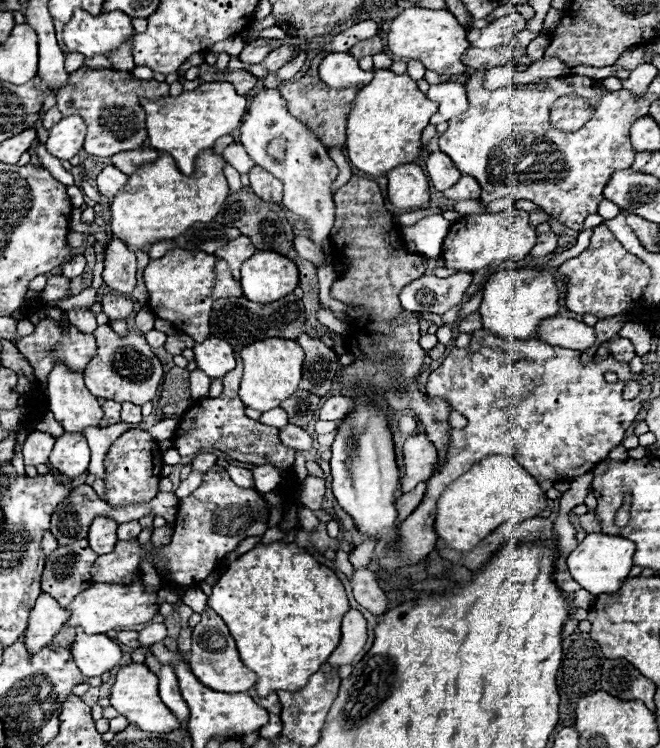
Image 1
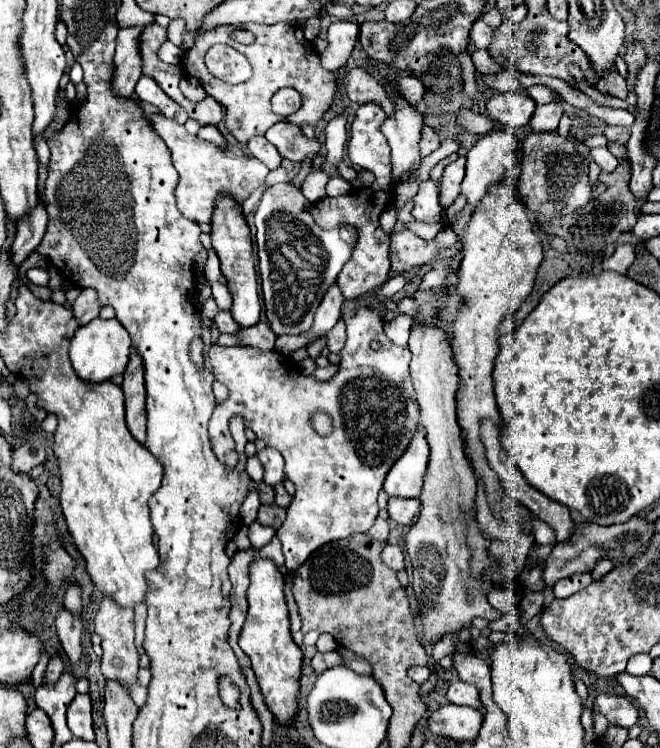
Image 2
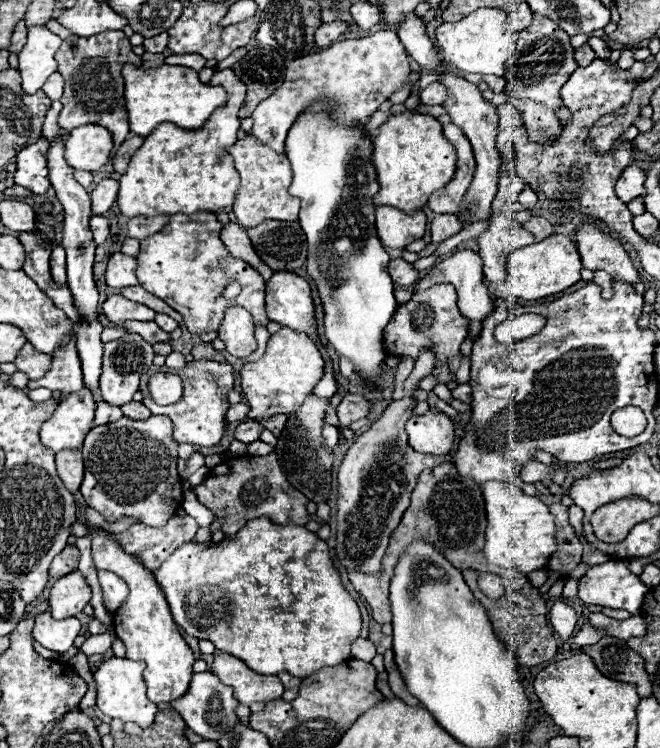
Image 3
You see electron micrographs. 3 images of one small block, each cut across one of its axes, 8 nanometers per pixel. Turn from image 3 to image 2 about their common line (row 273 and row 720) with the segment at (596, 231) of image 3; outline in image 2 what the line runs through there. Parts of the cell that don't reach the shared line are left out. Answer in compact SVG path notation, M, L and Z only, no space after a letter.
M600 694L594 700L594 712L602 714L610 722L610 726L632 728L638 722L638 710L628 702L628 698L622 696Z

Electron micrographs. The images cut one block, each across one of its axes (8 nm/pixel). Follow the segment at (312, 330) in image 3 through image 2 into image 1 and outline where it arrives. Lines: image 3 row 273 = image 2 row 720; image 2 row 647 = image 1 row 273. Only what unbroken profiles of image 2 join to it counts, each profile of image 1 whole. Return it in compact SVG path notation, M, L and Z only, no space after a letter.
M256 252L240 266L240 284L248 300L268 304L284 298L298 286L298 268L276 252Z

